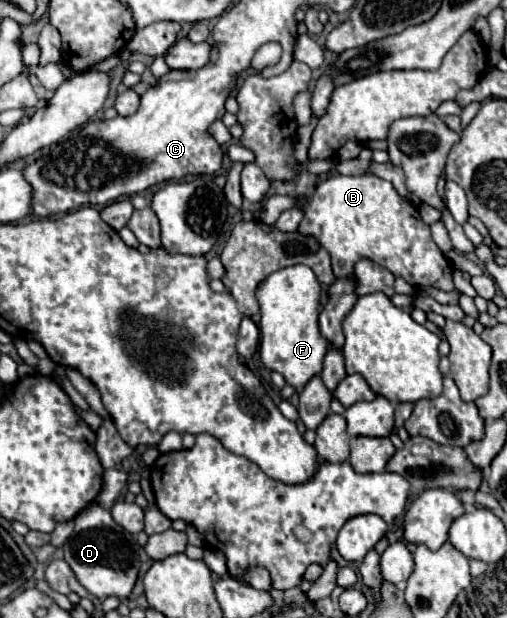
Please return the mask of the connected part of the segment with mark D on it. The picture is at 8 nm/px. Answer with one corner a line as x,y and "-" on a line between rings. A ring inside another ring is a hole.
91,504
75,518
75,528
69,540
63,544
65,562
75,572
79,584
97,596
99,600
105,600
107,596
117,596
119,600
127,600
127,596
133,590
133,584
139,574
139,544
135,542
135,536
129,534
123,526
115,524
111,512
103,508
101,504

